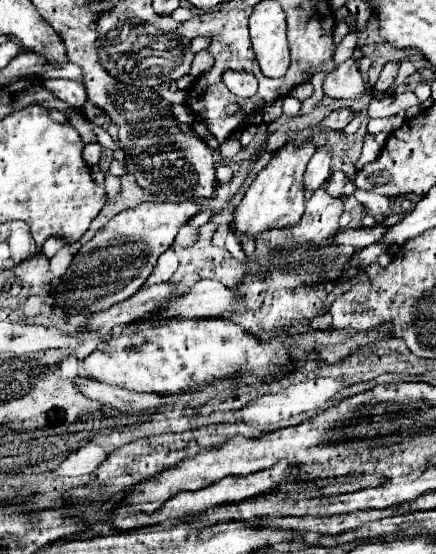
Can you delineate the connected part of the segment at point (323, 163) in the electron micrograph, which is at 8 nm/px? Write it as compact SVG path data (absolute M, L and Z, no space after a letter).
M328 147L318 149L310 159L304 173L304 187L308 193L314 193L316 189L320 189L322 183L330 177L330 159L332 159L332 151Z

